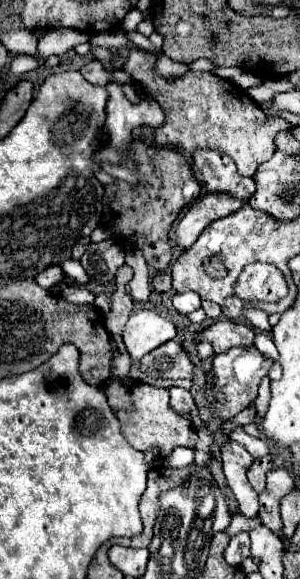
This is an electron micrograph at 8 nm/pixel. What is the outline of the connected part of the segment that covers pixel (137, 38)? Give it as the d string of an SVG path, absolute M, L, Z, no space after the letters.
M132 31L132 33L126 33L128 37L130 37L130 41L136 45L136 47L140 47L140 49L144 49L144 51L152 51L156 53L162 53L161 51L156 51L153 45L150 45L150 41L148 41L148 37L144 37L142 33L138 33L138 31Z

